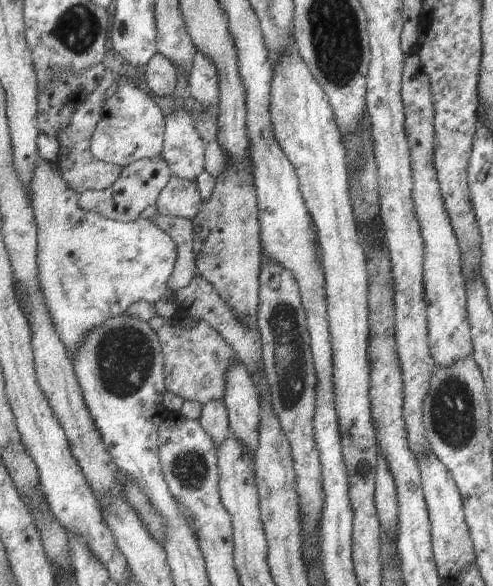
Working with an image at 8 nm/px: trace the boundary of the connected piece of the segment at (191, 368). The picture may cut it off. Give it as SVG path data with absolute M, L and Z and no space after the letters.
M176 315L172 318L155 316L150 324L160 337L164 350L168 391L181 399L202 403L203 406L211 401L224 401L225 389L228 388L225 377L229 377L229 367L238 360L238 355L217 329L213 329L201 317L181 319Z

